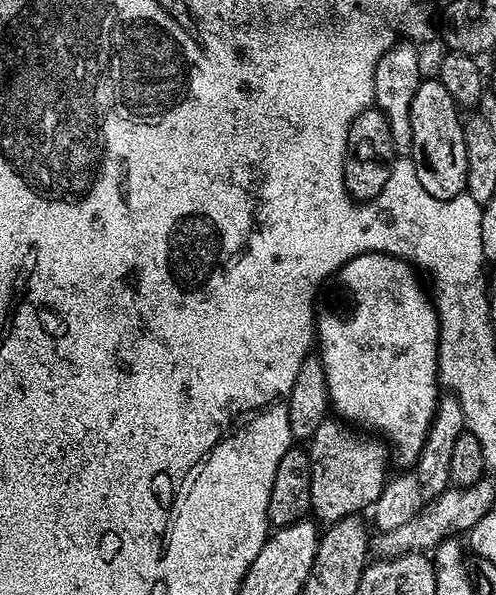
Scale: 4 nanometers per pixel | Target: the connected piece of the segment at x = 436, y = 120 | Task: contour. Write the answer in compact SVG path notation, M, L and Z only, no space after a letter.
M427 77L418 85L416 96L412 96L412 144L408 157L420 188L445 202L463 194L468 176L468 148L464 148L463 119L458 114L458 103L437 77Z

